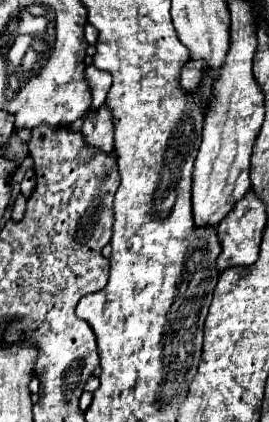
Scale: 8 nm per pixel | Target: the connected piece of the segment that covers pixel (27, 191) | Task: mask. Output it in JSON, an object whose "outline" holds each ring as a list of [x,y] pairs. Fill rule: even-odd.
{"outline":[[[30,168],[27,170],[24,179],[21,182],[21,193],[25,195],[25,198],[28,199],[35,189],[36,177],[35,171]]]}

